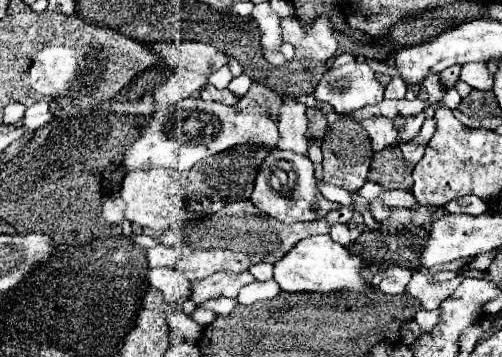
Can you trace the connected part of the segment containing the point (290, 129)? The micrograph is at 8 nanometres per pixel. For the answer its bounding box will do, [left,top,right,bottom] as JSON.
[280,96,310,156]

